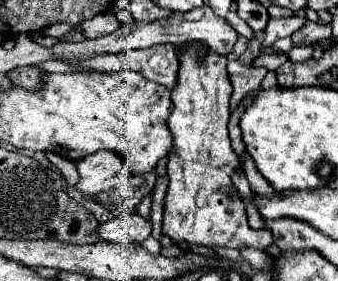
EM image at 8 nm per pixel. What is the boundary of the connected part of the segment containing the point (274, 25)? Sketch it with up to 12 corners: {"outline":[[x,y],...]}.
{"outline":[[306,17],[270,19],[262,47],[296,33]]}

